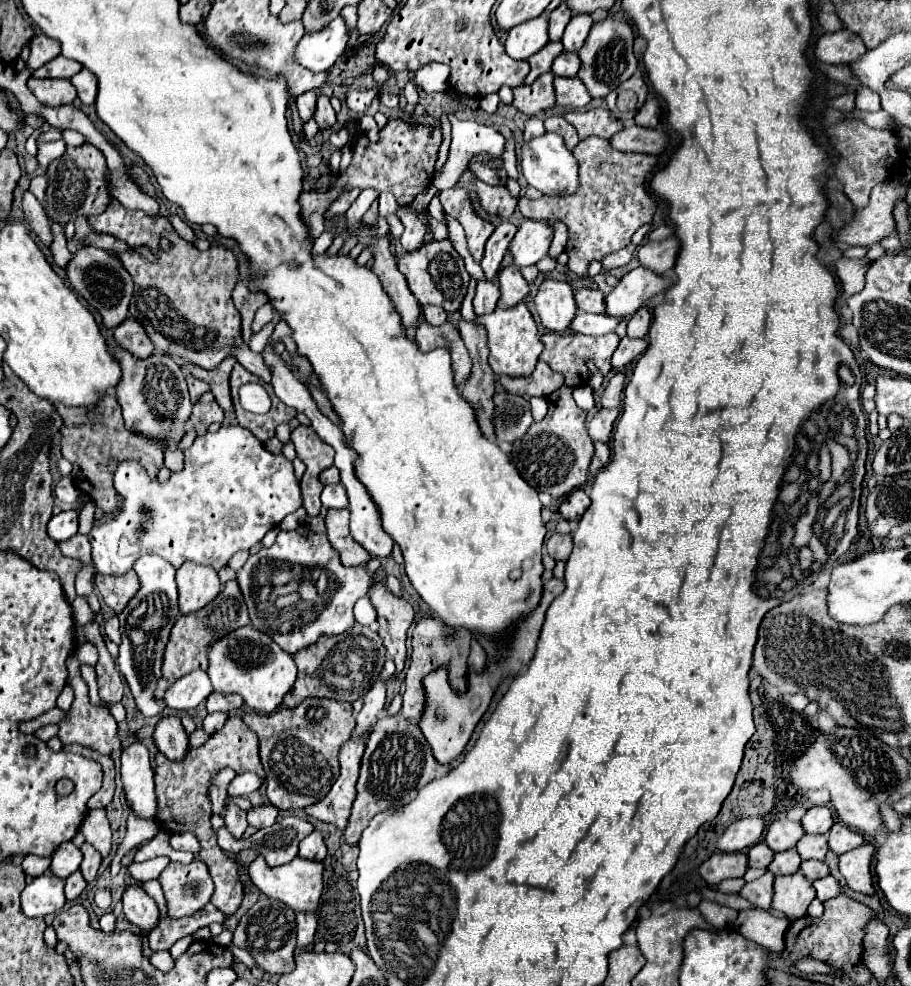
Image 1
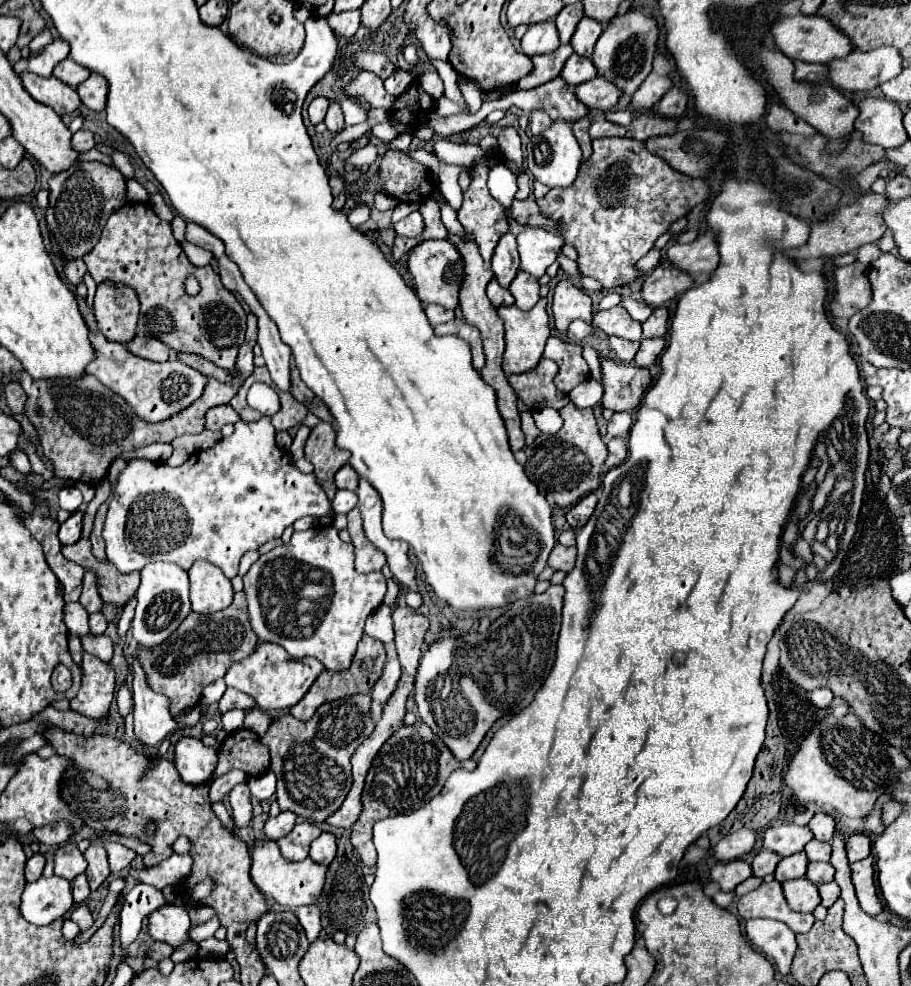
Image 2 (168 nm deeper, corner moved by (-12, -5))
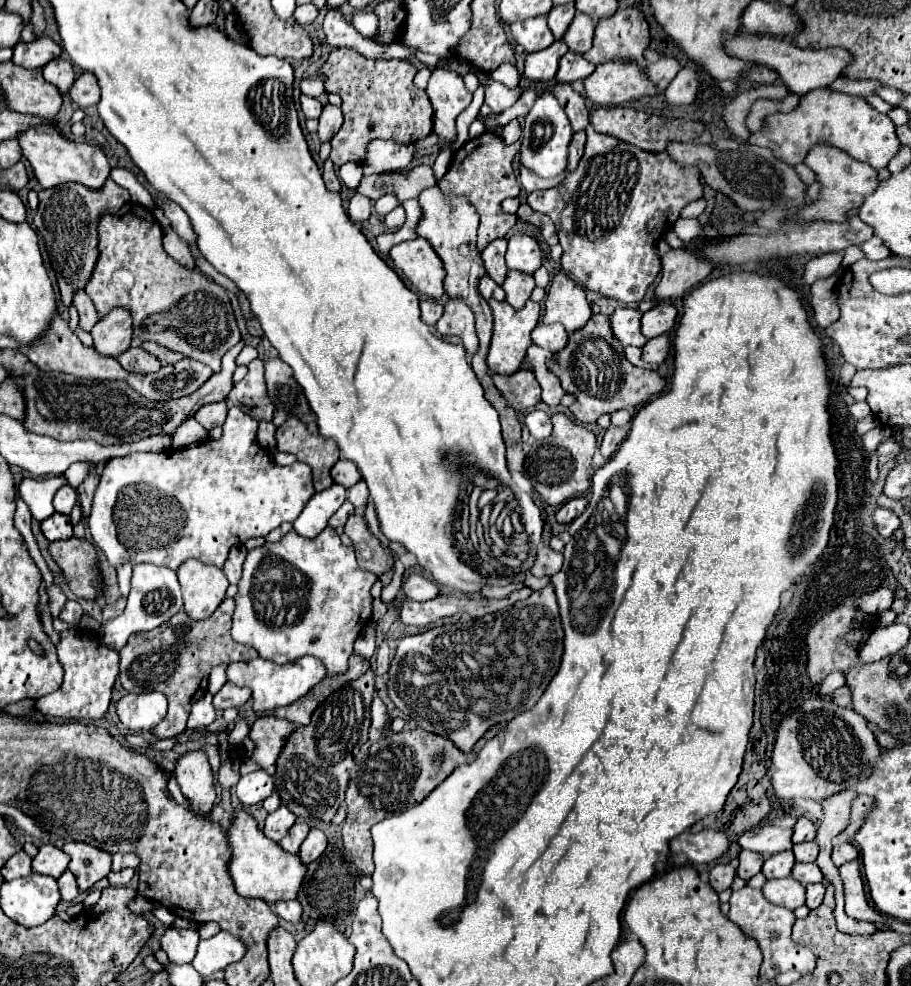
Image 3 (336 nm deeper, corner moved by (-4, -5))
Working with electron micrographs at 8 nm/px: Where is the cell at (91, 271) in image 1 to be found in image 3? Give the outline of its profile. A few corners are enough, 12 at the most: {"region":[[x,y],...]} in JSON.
{"region":[[112,308],[92,328],[94,348],[120,356],[132,344],[132,316]]}

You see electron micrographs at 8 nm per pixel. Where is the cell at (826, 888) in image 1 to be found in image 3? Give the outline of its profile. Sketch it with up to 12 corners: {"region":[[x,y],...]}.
{"region":[[806,886],[806,906],[818,908],[824,900],[826,886]]}

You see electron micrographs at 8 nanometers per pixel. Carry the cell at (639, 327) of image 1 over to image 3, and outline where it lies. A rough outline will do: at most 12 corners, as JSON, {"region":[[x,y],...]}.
{"region":[[658,304],[642,314],[642,334],[656,338],[672,330],[676,308]]}

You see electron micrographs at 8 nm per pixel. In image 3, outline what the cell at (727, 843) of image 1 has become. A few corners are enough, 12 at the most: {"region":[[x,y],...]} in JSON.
{"region":[[714,830],[684,832],[672,852],[708,864],[728,850],[728,836]]}

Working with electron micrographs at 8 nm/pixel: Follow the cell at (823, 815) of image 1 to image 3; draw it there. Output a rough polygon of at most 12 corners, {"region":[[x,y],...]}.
{"region":[[798,818],[794,842],[810,842],[816,838],[816,824]]}

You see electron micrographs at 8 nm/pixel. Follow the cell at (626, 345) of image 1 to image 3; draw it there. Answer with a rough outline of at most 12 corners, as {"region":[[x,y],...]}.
{"region":[[666,334],[642,346],[642,360],[660,364],[670,348]]}

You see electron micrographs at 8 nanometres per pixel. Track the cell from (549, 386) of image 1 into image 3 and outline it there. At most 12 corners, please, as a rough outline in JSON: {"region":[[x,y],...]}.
{"region":[[530,368],[510,376],[492,374],[514,410],[540,402],[540,384]]}

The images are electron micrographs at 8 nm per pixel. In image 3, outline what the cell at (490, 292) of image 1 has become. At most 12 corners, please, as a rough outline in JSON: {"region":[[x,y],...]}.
{"region":[[488,276],[480,280],[480,294],[486,300],[504,300],[502,290]]}

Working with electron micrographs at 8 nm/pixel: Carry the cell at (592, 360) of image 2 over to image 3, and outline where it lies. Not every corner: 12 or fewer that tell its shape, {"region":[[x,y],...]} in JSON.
{"region":[[562,272],[554,276],[544,324],[572,334],[592,316],[584,290]]}

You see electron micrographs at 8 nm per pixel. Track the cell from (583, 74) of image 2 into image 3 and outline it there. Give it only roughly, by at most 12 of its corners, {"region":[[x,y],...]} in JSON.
{"region":[[582,54],[560,58],[558,82],[584,80],[594,72]]}

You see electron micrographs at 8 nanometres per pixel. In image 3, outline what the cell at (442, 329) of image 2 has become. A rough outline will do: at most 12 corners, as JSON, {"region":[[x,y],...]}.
{"region":[[448,300],[436,330],[462,338],[466,358],[478,350],[474,312]]}

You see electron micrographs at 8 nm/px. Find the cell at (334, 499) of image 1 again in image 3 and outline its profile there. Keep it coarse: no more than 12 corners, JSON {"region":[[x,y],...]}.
{"region":[[332,484],[312,496],[294,520],[294,530],[314,538],[346,500],[346,488]]}

